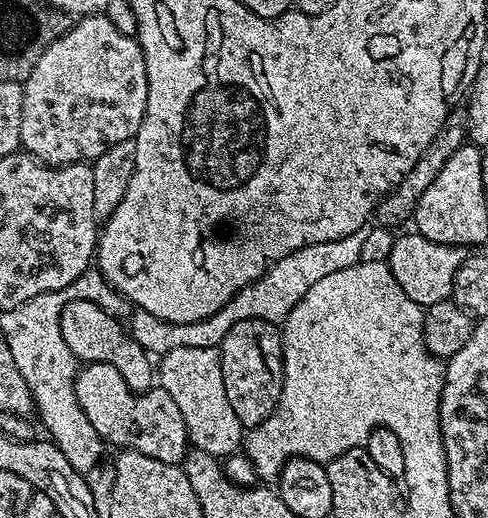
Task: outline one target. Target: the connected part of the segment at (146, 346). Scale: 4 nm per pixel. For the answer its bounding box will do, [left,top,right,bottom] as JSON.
[129,229,367,356]

